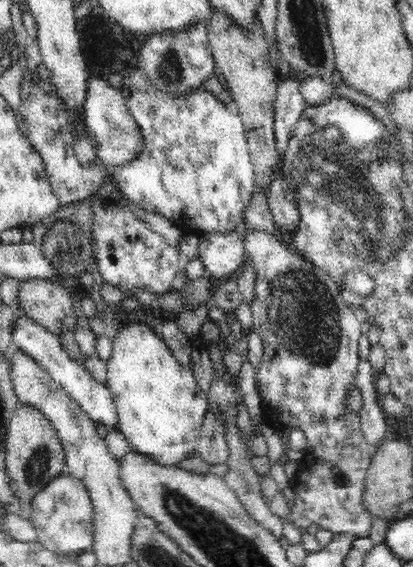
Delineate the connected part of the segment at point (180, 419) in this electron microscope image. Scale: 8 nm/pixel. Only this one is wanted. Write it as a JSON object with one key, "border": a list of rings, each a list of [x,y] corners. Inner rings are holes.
{"border":[[[130,324],[129,326],[126,325],[123,327],[120,325],[118,330],[119,333],[113,341],[112,359],[107,363],[107,380],[105,381],[105,384],[112,394],[118,410],[118,416],[120,416],[120,430],[122,430],[122,434],[124,434],[126,442],[128,442],[133,452],[152,459],[152,462],[155,465],[160,465],[164,468],[180,468],[180,465],[182,465],[184,461],[192,461],[192,459],[198,455],[196,454],[196,449],[198,449],[198,443],[200,443],[202,429],[204,429],[204,420],[206,420],[206,415],[208,415],[209,412],[207,392],[200,387],[192,369],[180,364],[174,357],[174,354],[170,351],[170,348],[164,343],[164,340],[158,337],[148,326],[145,326],[144,324]]]}

